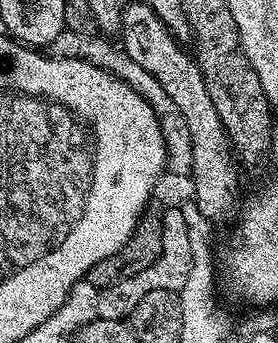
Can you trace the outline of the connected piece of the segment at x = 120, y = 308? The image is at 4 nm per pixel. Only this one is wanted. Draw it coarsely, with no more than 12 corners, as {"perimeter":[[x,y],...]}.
{"perimeter":[[178,206],[162,212],[161,257],[102,288],[98,318],[126,320],[145,293],[179,292],[193,266]]}

